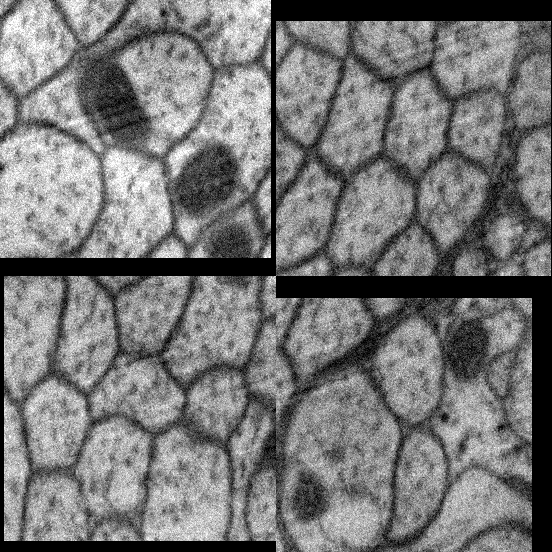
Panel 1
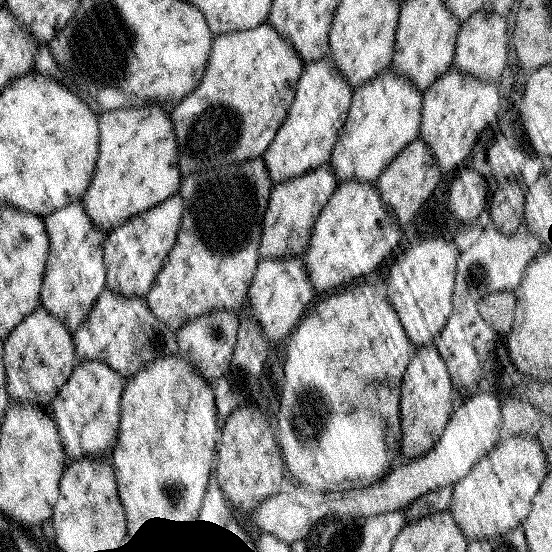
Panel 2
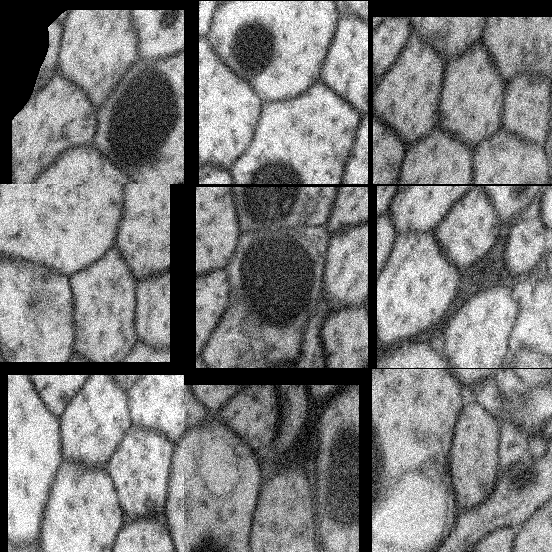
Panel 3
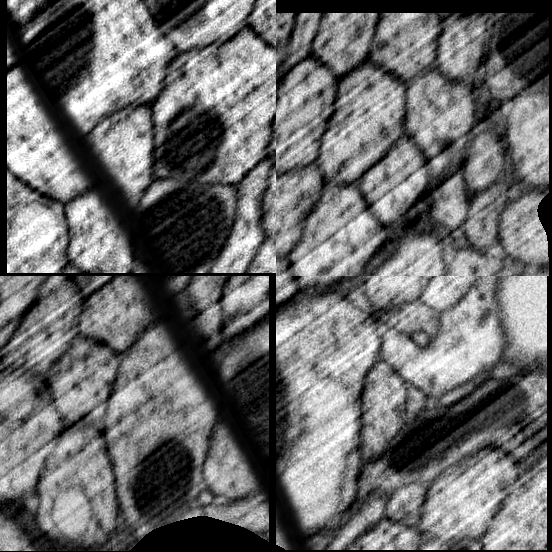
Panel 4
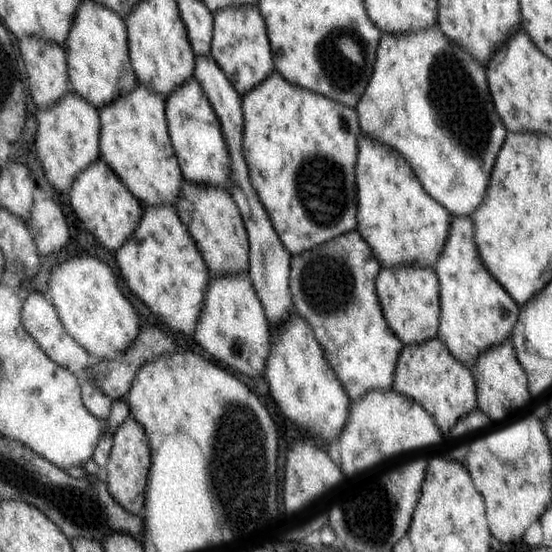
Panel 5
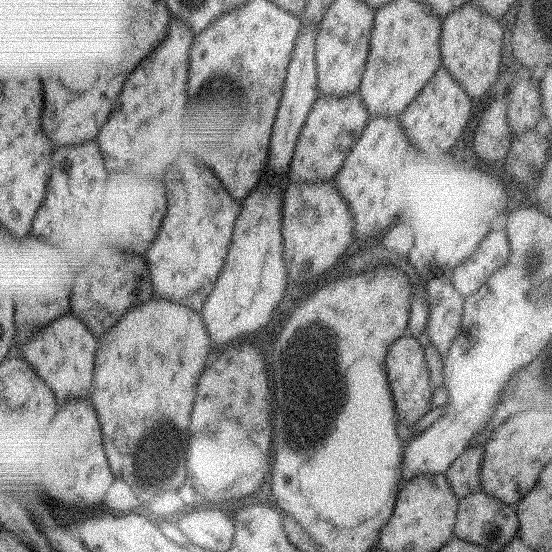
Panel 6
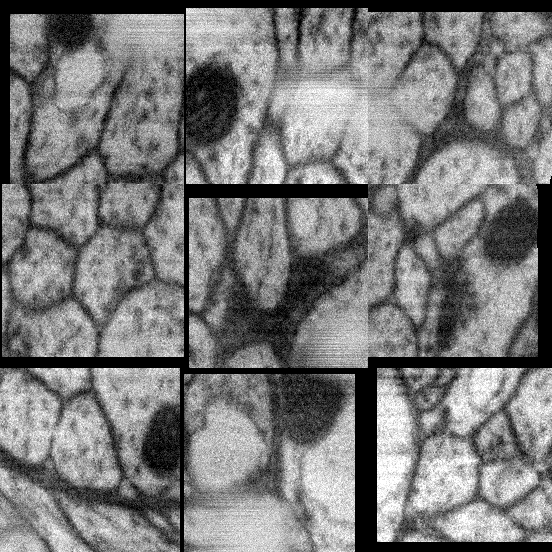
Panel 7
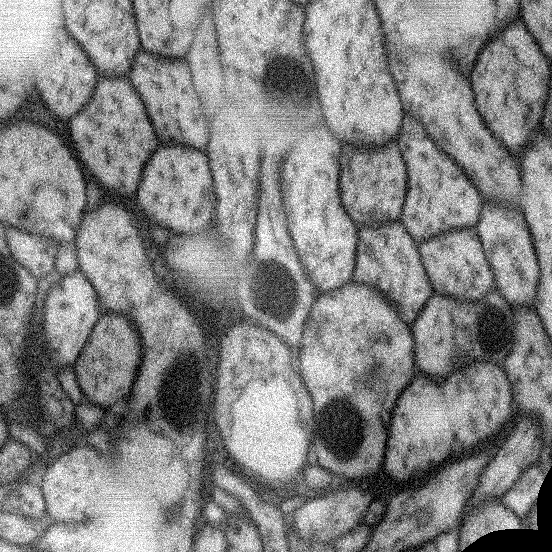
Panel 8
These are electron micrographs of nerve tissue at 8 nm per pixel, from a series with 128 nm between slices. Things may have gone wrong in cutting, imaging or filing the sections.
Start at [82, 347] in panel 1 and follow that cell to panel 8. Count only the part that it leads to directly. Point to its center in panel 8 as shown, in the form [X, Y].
[440, 198]

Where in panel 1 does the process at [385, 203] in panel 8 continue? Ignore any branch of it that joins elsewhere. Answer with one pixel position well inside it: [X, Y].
[146, 315]

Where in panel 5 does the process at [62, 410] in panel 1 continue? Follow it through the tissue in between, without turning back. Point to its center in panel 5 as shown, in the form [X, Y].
[501, 383]

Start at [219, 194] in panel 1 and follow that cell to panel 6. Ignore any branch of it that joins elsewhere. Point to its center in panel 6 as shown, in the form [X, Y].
[236, 68]

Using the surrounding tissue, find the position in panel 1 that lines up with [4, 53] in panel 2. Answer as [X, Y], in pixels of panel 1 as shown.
[0, 91]

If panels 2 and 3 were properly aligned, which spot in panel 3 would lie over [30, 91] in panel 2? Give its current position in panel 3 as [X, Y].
[82, 178]

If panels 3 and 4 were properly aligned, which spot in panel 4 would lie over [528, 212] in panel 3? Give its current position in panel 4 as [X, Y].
[443, 190]

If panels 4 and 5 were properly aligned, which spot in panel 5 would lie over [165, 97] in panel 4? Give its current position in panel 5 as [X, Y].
[354, 159]

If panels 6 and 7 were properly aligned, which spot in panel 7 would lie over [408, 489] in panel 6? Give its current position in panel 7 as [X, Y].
[430, 464]

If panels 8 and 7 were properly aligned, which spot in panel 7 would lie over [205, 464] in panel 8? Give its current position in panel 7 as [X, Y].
[293, 459]

